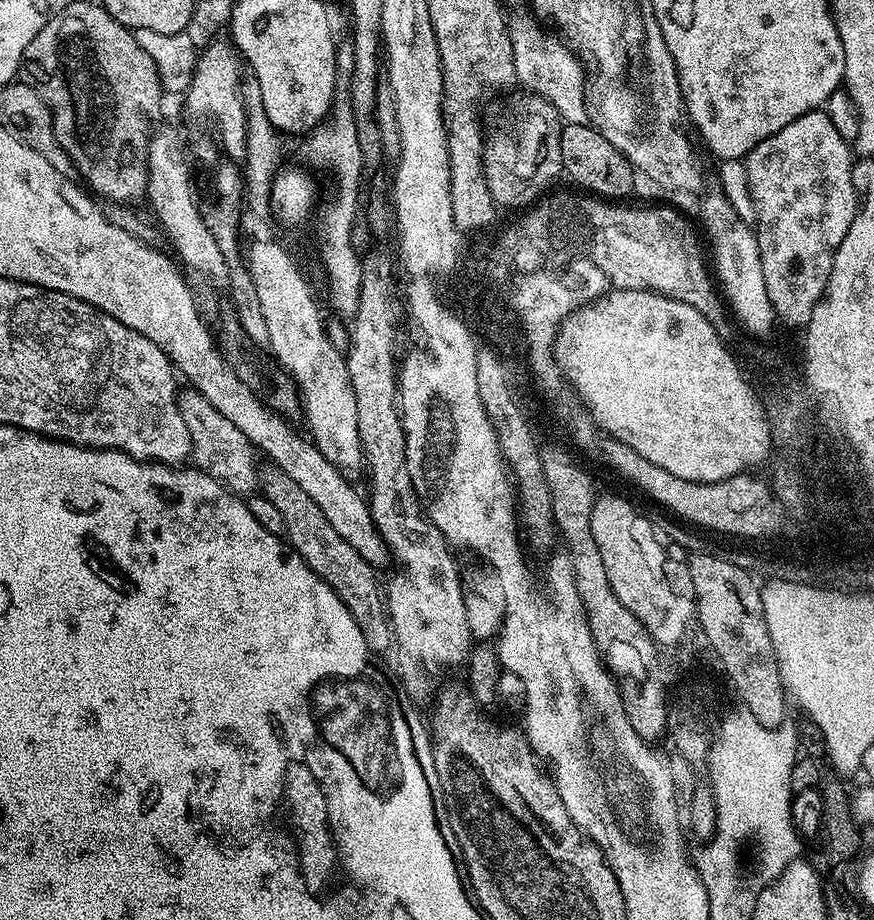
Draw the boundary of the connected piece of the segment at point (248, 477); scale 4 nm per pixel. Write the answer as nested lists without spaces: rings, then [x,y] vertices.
[[[191,386],[185,389],[185,392],[183,389],[177,395],[176,401],[182,414],[182,422],[186,422],[186,430],[190,432],[192,453],[200,471],[210,474],[230,492],[255,493],[258,488],[257,449],[253,448],[246,434],[242,434],[242,430],[238,430],[238,426],[234,426],[234,422],[226,418],[226,414],[218,414],[218,410],[210,406],[210,402],[206,402],[201,392]]]

